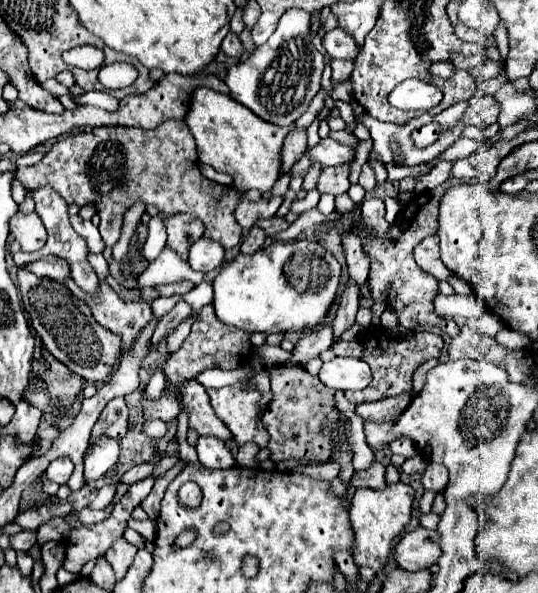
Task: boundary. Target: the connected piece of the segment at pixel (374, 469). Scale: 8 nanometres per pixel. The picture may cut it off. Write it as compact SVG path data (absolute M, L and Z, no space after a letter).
M374 462L370 468L366 468L362 472L354 472L352 474L352 486L356 486L356 488L374 488L374 490L384 488L386 486L384 466L380 462Z

